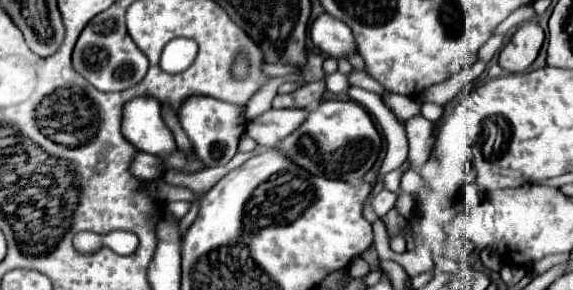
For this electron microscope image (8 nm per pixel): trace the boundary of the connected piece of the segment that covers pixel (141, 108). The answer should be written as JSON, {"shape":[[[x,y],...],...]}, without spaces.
{"shape":[[[134,97],[134,101],[124,105],[122,133],[138,151],[162,155],[176,149],[174,137],[164,125],[160,108],[160,103],[153,97]]]}

